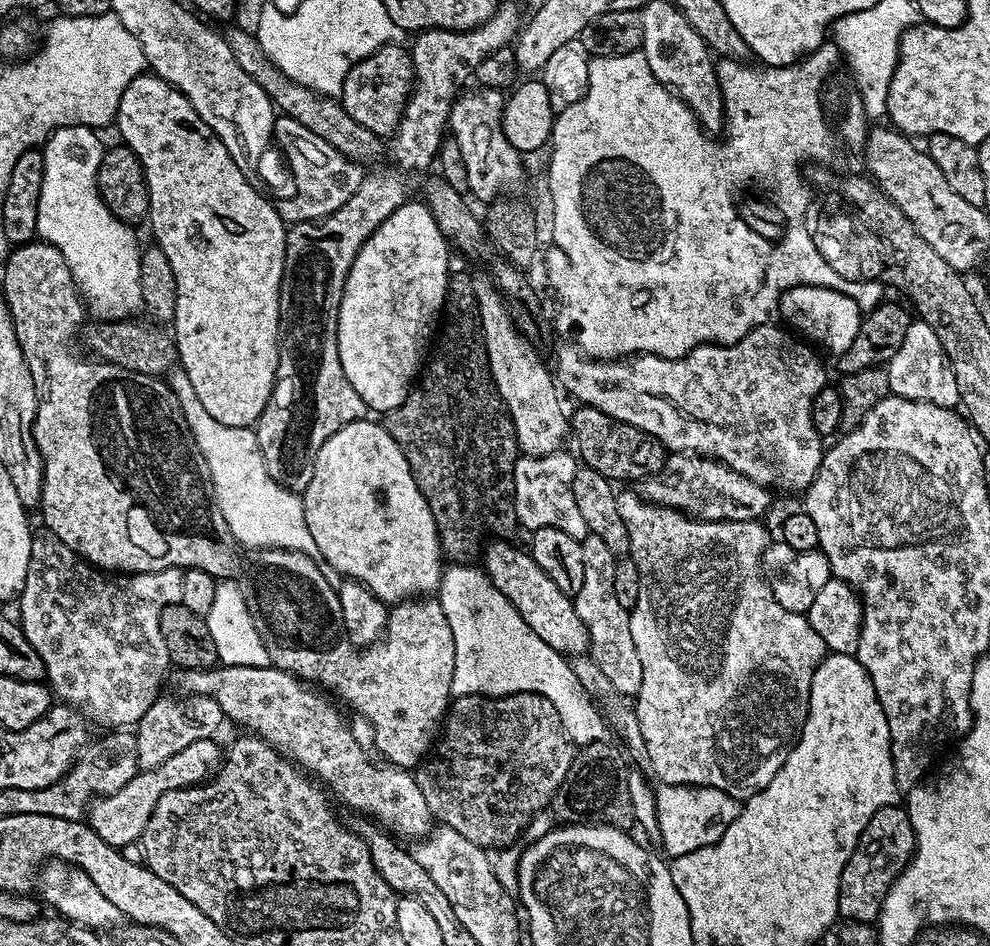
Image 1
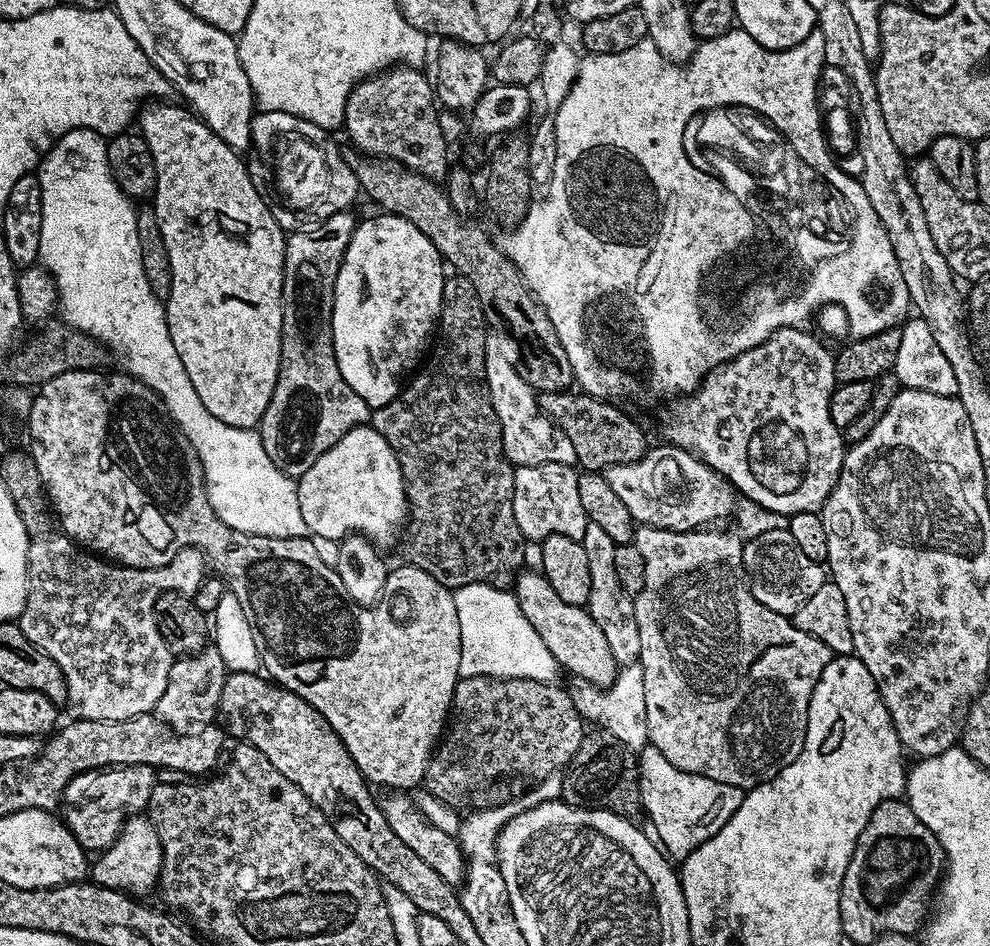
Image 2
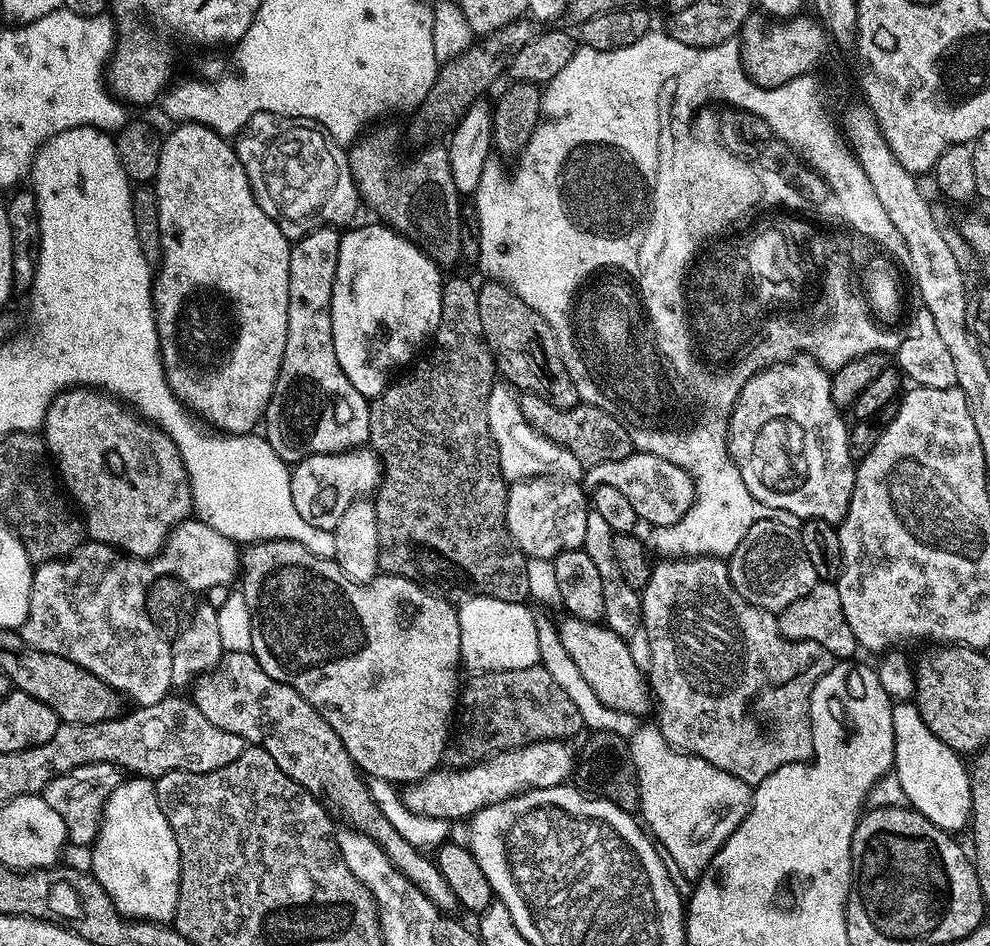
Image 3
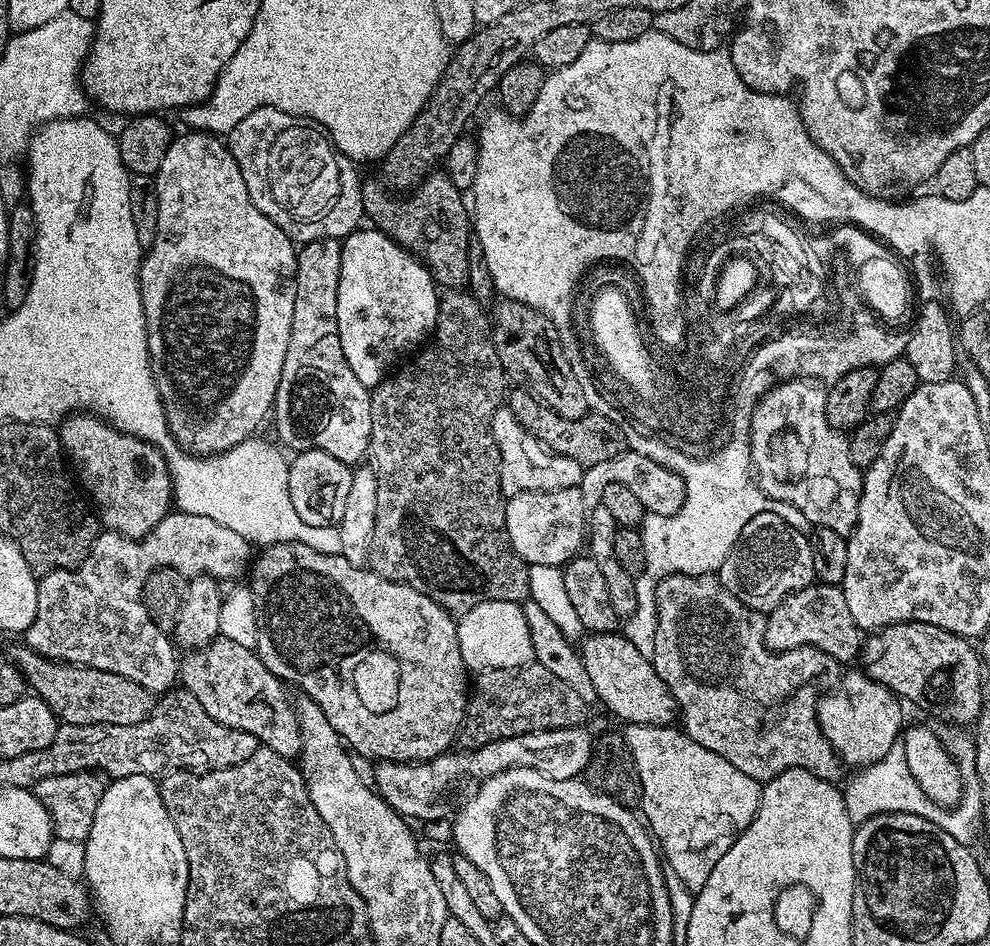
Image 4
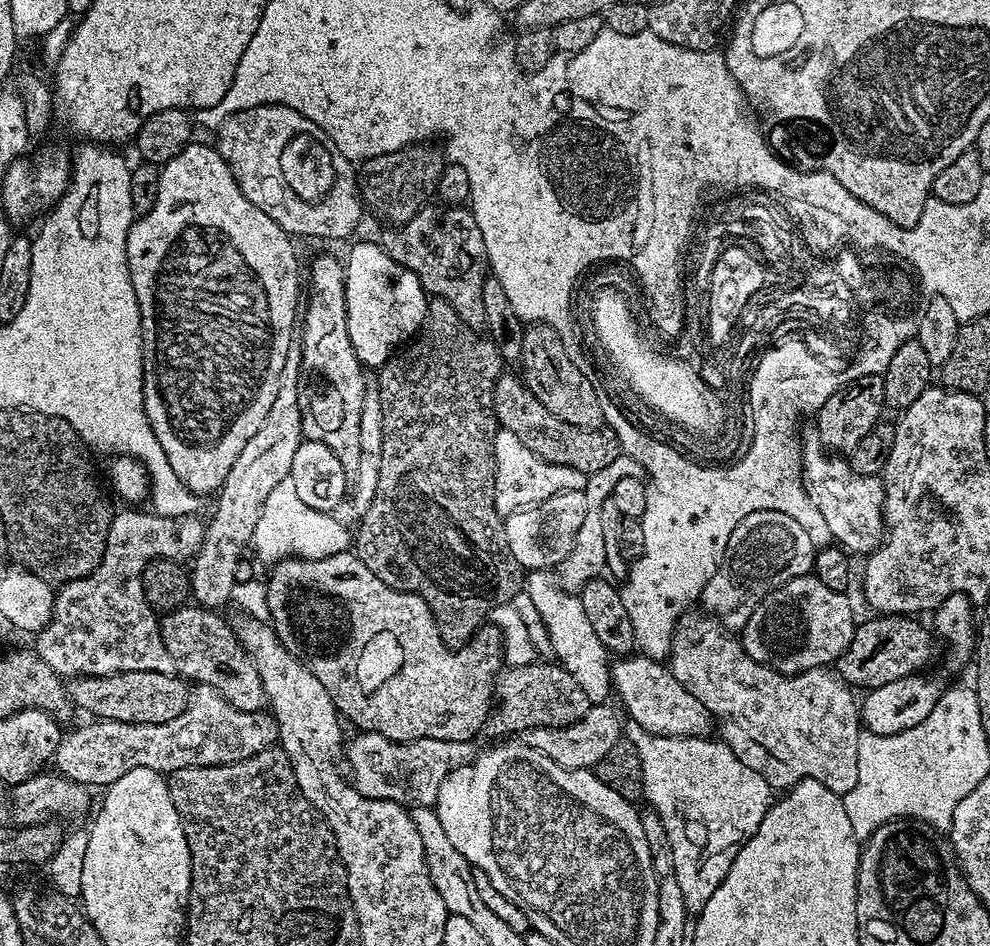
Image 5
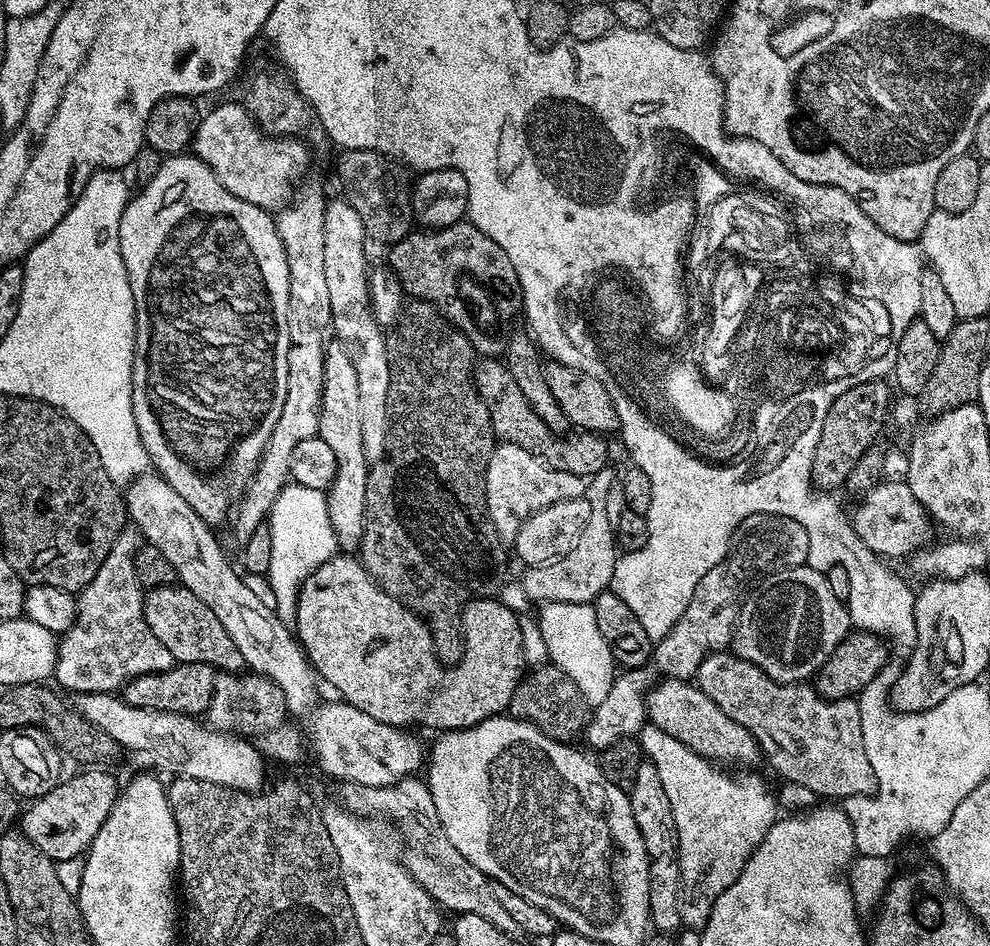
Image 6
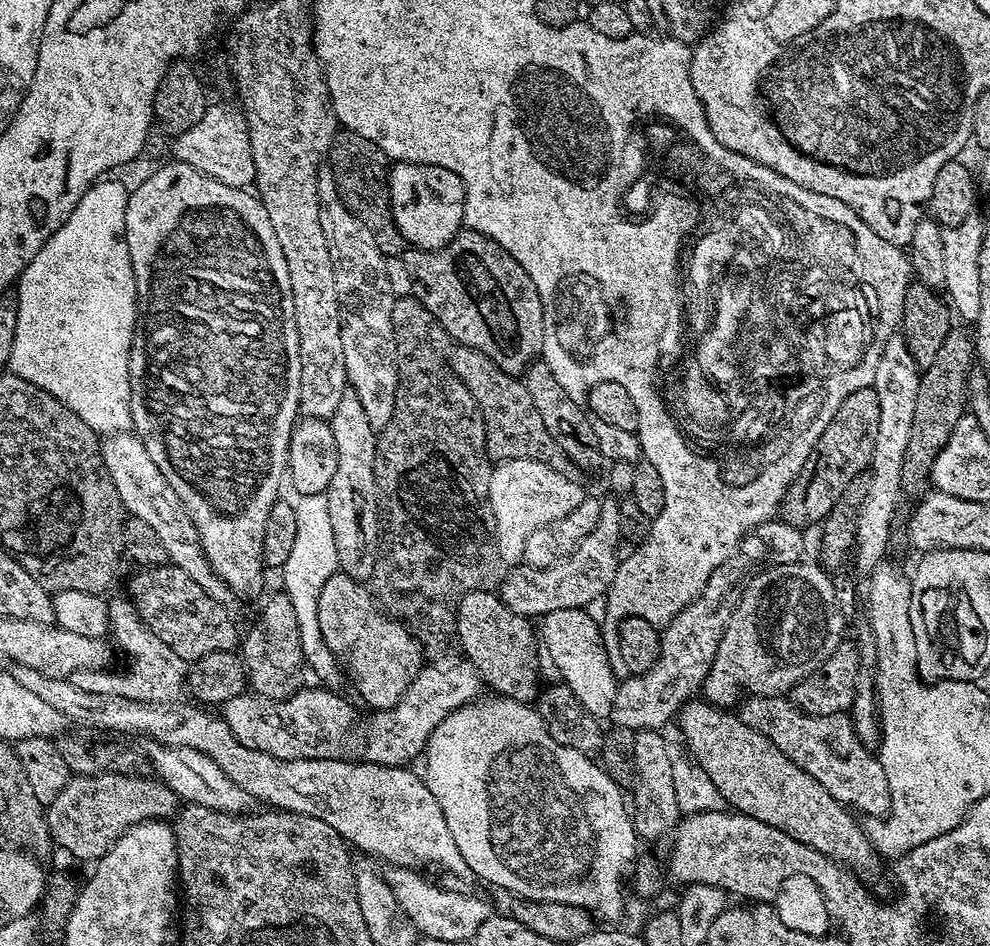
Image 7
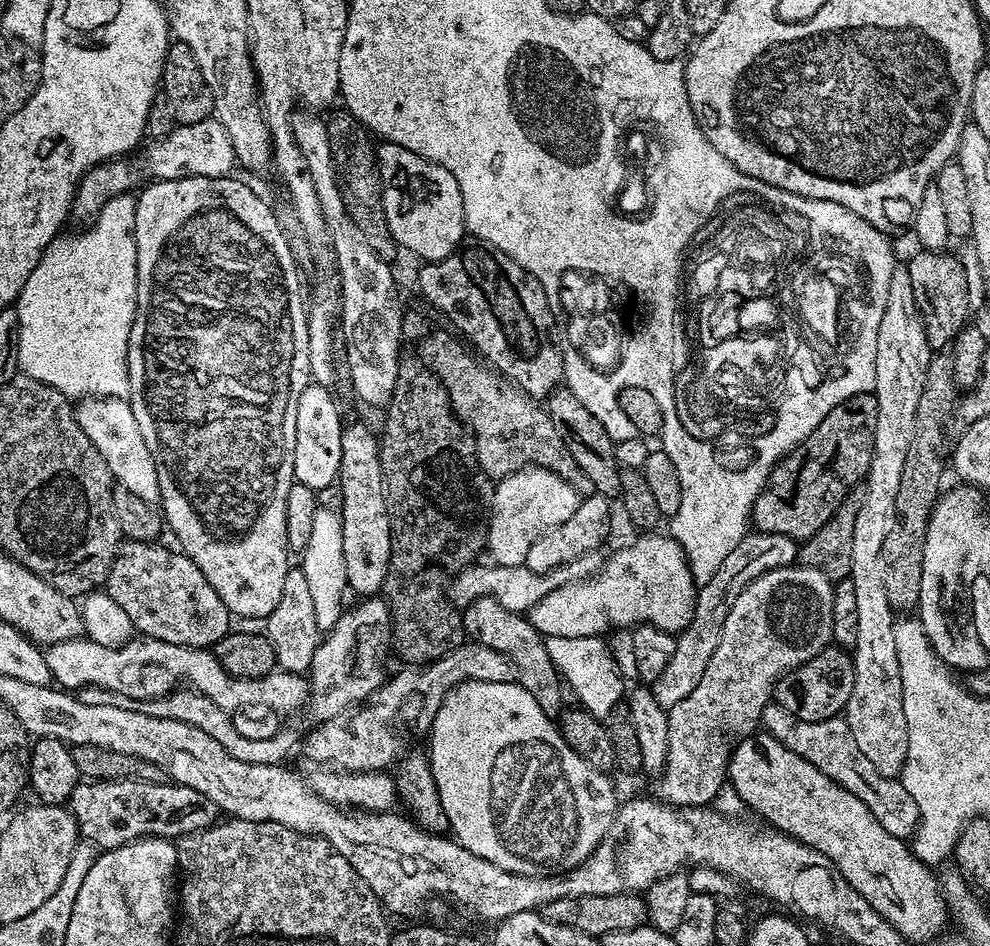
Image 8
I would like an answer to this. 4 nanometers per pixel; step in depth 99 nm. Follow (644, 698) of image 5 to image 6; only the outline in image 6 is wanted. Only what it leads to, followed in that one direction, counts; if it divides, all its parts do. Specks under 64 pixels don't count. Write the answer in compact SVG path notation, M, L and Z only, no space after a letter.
M667 678L659 683L657 688L656 685L649 687L646 697L647 719L658 726L658 730L666 730L666 734L670 734L670 738L678 738L682 746L724 766L756 766L752 764L761 763L762 753L750 730L746 730L746 726L738 726L738 722L734 722L730 714L725 714L718 707L718 702L710 702L710 698L706 698L704 691L697 688L695 683Z

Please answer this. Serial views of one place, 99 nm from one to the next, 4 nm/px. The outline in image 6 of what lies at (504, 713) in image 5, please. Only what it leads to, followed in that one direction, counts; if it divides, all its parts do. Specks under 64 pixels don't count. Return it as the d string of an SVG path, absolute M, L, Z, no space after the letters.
M545 662L533 667L521 679L514 690L510 712L516 719L530 722L554 740L572 742L588 725L590 707L581 690L578 690L578 686L574 686L574 681L555 664Z

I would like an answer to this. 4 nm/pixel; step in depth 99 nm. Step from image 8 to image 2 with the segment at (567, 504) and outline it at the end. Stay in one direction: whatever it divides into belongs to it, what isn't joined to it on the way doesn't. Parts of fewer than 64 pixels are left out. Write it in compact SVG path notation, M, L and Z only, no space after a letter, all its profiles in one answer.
M507 330L499 331L486 331L486 382L488 383L490 402L494 406L494 414L498 414L498 422L502 426L502 446L506 458L516 468L542 466L543 464L575 465L576 455L574 454L574 445L570 443L570 438L566 438L566 434L562 434L558 425L538 406L536 389L530 387L528 379L518 367L522 360L520 341L516 340Z

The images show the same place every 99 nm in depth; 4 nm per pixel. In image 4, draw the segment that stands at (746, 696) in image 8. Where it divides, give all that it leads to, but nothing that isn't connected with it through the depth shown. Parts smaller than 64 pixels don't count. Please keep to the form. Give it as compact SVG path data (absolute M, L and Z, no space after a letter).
M813 582L808 588L791 592L781 604L766 616L766 646L774 652L785 652L802 646L821 648L835 660L854 661L861 655L862 632L850 618L843 587Z

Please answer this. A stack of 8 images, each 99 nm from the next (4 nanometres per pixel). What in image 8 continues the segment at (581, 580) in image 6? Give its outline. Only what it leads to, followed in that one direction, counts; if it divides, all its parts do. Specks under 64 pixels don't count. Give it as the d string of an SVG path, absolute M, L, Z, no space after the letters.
M599 551L587 552L578 558L574 558L568 564L558 566L549 572L535 572L530 570L524 564L518 566L502 566L491 562L473 563L453 576L446 591L449 600L457 606L467 606L474 603L478 598L494 598L498 606L506 606L506 610L514 610L521 614L526 614L546 594L558 590L567 584L577 584L579 580L586 580L589 576L598 571L602 563L602 556Z

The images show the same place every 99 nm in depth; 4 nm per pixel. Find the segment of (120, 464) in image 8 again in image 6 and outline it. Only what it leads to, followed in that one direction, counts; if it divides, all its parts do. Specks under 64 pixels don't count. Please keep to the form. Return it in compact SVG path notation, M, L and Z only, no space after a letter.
M159 474L139 476L137 480L132 481L126 494L131 523L138 529L141 537L147 543L154 544L156 548L162 550L162 554L166 554L166 558L170 558L170 566L174 566L179 583L183 587L189 588L198 599L206 602L210 606L210 610L214 610L214 614L218 614L218 622L222 622L222 626L226 626L226 632L230 634L232 641L238 646L245 665L249 669L252 667L254 671L260 672L256 674L268 679L285 695L287 711L293 717L294 715L307 717L318 704L318 699L316 700L316 679L318 680L318 676L315 668L308 659L297 635L288 630L289 625L276 615L275 609L270 607L269 601L267 599L264 601L247 584L248 580L239 572L240 577L228 565L228 560L216 542L215 534L212 533L215 532L213 525L207 524L190 506L190 502L186 502L186 498L182 498L182 494L178 494L178 490L174 490L174 486L166 483L164 477Z

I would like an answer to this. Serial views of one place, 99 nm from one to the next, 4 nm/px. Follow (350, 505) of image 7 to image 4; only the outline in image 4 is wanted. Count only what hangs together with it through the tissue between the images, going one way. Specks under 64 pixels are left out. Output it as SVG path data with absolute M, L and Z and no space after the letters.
M311 240L296 253L294 322L286 362L282 362L274 417L278 435L287 434L288 420L301 420L300 428L311 447L321 448L338 462L356 466L368 456L372 398L370 389L362 386L350 370L338 338L338 278L343 253L340 240Z

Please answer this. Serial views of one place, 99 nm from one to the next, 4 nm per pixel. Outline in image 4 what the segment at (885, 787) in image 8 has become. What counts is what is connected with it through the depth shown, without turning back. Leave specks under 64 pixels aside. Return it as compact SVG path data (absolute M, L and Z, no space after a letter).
M673 574L673 576L665 576L656 585L656 633L654 634L654 654L650 659L658 678L662 678L662 682L666 682L670 694L674 694L678 716L682 721L682 731L694 742L706 746L706 750L714 750L714 754L726 758L726 762L730 762L730 766L738 766L738 770L742 770L742 774L750 774L750 778L761 782L773 780L775 776L791 768L801 768L823 780L839 781L842 761L833 750L831 742L825 738L824 731L820 729L820 723L816 720L816 706L821 693L841 675L841 661L835 660L821 648L811 648L810 646L802 646L785 652L774 652L766 646L765 634L765 613L756 612L750 606L738 602L738 598L734 598L734 594L730 594L730 590L726 590L715 575Z

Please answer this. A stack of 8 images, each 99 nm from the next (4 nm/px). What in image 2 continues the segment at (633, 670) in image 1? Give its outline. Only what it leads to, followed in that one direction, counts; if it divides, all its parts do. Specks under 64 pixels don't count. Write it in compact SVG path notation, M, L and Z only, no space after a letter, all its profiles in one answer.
M588 523L582 543L586 558L590 561L590 598L586 611L592 615L594 622L598 622L617 665L635 664L639 661L642 650L642 638L638 635L636 602L618 580L618 573L614 568L614 538L610 538L610 534L605 534L600 527Z

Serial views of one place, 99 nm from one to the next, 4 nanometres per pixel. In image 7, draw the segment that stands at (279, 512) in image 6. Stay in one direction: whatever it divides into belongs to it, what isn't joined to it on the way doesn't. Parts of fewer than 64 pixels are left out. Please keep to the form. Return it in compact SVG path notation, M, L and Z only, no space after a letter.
M325 493L313 496L300 496L295 501L297 514L297 537L291 547L290 558L282 567L284 574L283 595L290 598L290 606L294 606L294 614L300 627L300 645L304 651L307 667L317 676L319 683L329 690L339 689L342 668L336 655L329 652L322 638L322 630L318 630L318 594L322 586L338 570L336 551L334 550L334 530L330 526L330 506Z

